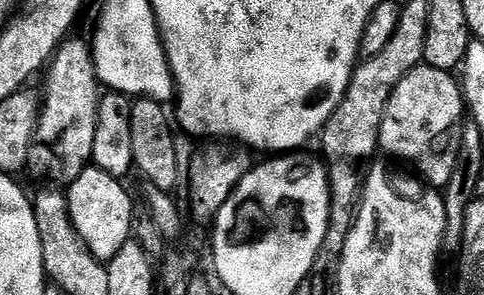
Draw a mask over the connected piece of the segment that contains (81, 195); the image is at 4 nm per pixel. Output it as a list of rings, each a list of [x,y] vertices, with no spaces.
[[[92,165],[85,167],[83,173],[79,173],[79,177],[68,184],[67,198],[71,221],[79,237],[96,259],[113,259],[115,253],[119,253],[119,249],[123,249],[123,245],[130,242],[133,234],[132,211],[135,200],[129,196],[125,185],[111,173],[103,173],[103,169]]]

